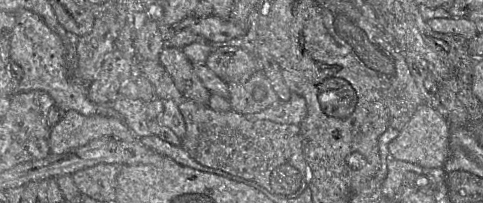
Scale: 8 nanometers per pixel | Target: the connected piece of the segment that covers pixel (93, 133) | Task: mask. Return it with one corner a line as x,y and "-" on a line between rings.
71,110
65,112
64,118
52,127
50,151
59,155
69,153
93,140
105,137
127,143
140,142
120,118
97,113
84,116

